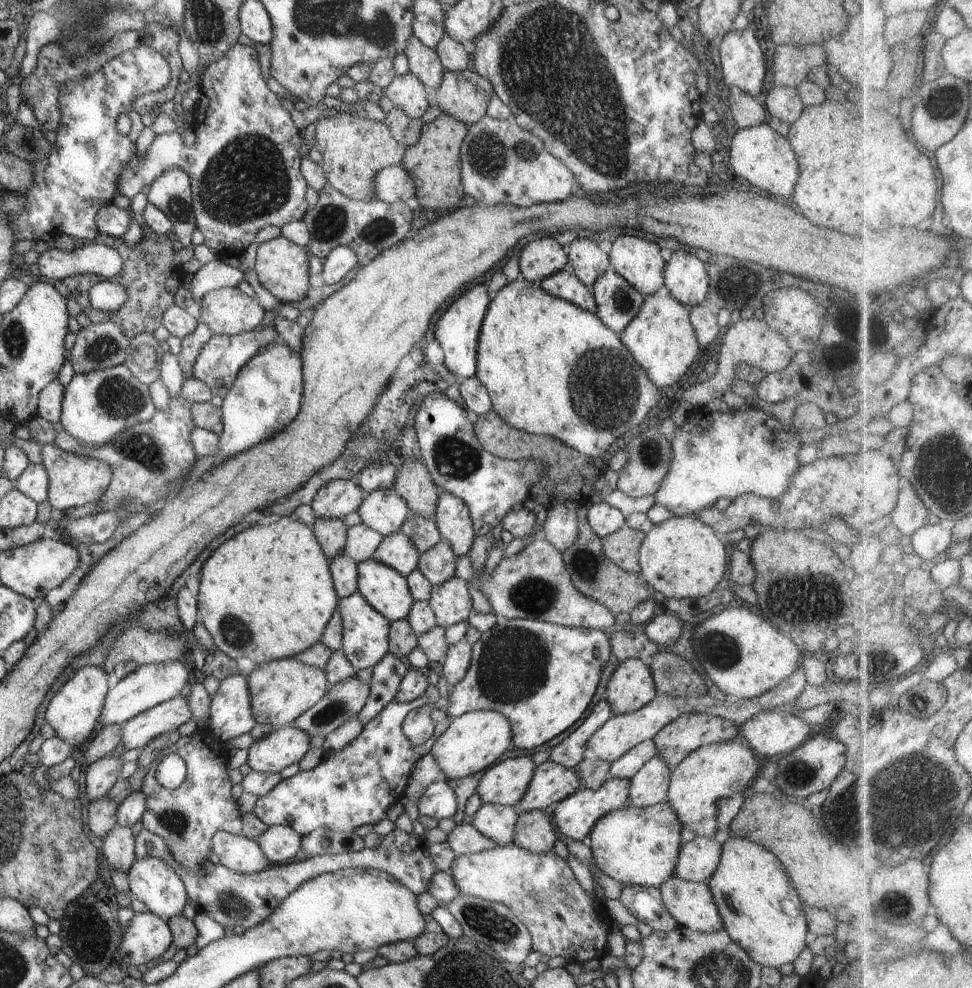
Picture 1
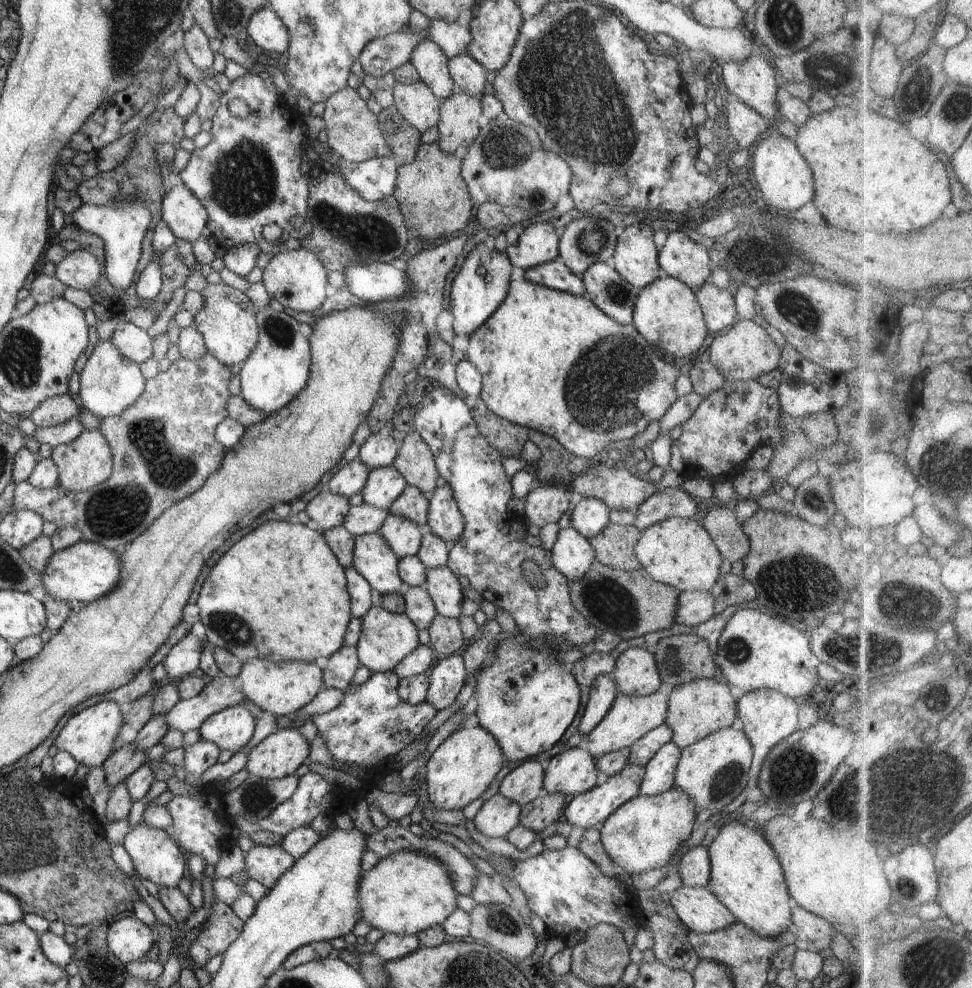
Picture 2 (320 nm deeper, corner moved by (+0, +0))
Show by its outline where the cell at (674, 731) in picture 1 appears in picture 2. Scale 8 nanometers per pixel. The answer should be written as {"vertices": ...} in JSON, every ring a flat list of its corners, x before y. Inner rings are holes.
{"vertices":[[712,679,690,680,669,688,665,724,672,730,672,743,681,750,695,744,712,732,730,728,736,722,737,708,730,686]]}

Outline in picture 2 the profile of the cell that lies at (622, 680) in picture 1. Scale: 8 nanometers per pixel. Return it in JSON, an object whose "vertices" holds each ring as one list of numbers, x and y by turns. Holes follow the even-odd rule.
{"vertices":[[632,647,621,652,610,674,627,695,646,696,664,689,654,654,647,648]]}

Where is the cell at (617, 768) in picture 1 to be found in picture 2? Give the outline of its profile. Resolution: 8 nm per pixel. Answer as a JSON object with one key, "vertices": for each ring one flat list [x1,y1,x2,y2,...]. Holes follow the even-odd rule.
{"vertices":[[662,724,634,742,630,749,629,762,636,766,645,767,650,760,667,744,672,741,672,730]]}

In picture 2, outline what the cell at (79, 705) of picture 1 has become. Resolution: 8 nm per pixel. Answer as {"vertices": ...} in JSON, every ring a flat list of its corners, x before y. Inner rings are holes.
{"vertices":[[103,701,88,708,84,707,78,714,72,716,65,727,59,730,55,745,58,750,71,754,78,764,85,764,90,769,102,767,113,753,114,740,123,724,120,705,113,701]]}

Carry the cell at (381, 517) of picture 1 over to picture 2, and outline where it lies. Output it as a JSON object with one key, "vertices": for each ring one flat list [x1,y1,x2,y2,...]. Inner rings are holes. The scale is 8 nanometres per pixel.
{"vertices":[[393,467,373,468,361,490,363,500,388,512,393,500,407,487,406,479]]}

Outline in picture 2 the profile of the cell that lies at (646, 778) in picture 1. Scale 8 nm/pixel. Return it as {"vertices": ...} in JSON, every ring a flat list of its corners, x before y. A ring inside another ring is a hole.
{"vertices":[[672,742,667,743,644,767,640,796,657,795,673,789,680,758,681,749]]}

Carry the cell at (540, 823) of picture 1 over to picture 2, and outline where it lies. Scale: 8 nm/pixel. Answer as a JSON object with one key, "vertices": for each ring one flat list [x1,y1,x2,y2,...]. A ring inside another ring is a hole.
{"vertices":[[544,792,521,807,520,823,539,833,560,820,564,806,566,797,563,794]]}

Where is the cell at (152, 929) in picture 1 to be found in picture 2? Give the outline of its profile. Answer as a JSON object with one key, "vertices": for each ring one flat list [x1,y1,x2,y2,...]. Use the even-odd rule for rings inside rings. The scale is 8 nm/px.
{"vertices":[[122,916,112,922,106,938,108,950,125,965,146,958,157,943,156,931,133,916]]}

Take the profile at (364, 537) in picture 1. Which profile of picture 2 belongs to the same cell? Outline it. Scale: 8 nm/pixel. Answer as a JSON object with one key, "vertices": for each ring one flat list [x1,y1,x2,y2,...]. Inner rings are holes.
{"vertices":[[363,500,360,504,351,505,343,525,356,538,378,531,389,513,386,509,376,508]]}

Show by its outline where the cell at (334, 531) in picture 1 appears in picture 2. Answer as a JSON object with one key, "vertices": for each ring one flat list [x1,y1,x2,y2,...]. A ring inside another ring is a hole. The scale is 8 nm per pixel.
{"vertices":[[322,491,308,502,306,512,312,520,319,524,319,528,325,531,342,525,350,507,348,497,330,491]]}

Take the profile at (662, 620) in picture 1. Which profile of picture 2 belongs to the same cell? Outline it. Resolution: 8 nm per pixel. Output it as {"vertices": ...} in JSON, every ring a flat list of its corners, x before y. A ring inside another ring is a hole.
{"vertices":[[682,591,678,598,676,608,676,624,685,626,700,626,706,620,710,620,714,614,714,596,708,592]]}

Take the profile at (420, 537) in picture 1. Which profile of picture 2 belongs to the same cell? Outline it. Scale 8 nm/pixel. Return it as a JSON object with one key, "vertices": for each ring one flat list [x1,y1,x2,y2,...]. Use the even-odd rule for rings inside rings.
{"vertices":[[416,486,407,487,392,501,390,513,413,520,418,526,426,530,429,495,424,494]]}

